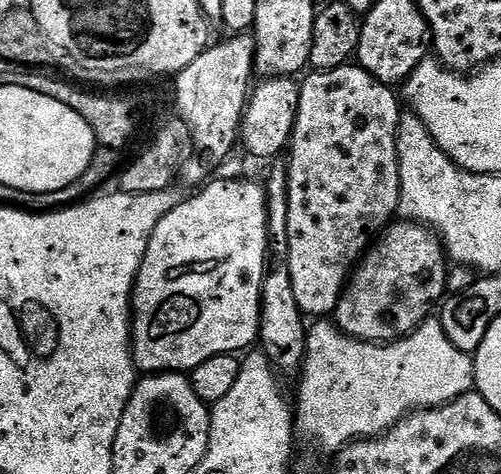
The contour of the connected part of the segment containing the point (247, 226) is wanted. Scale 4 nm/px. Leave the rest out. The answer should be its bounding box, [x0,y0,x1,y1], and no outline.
[132,179,268,373]

